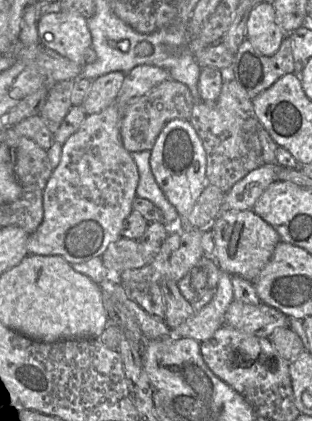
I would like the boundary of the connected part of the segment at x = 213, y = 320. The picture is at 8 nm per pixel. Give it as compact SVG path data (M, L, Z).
M221 271L212 299L200 311L171 330L172 336L192 338L200 343L210 339L224 326L225 313L232 301L234 301L232 276Z

